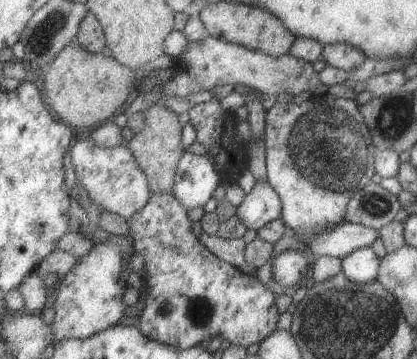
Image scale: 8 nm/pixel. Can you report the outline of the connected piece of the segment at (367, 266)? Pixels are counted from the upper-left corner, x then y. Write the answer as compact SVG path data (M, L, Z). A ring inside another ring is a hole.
M370 247L354 249L340 259L341 273L351 283L375 281L379 271L379 258Z

